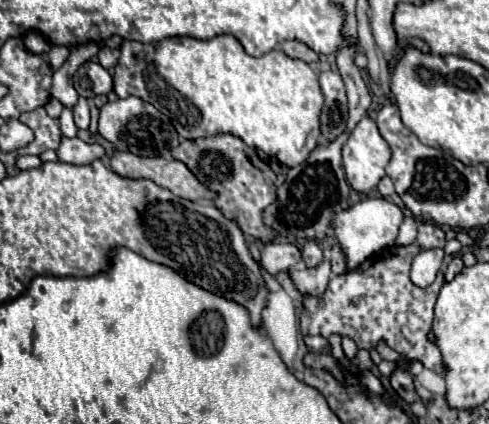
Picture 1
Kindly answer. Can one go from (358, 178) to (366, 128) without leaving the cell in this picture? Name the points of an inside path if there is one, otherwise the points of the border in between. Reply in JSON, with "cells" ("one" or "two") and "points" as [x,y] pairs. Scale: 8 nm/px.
{"cells":"one","points":[[362,149]]}

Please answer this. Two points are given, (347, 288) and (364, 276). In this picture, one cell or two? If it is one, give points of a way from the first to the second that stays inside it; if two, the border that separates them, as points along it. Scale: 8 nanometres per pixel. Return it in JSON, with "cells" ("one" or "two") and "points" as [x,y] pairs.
{"cells":"one","points":[[355,280]]}

